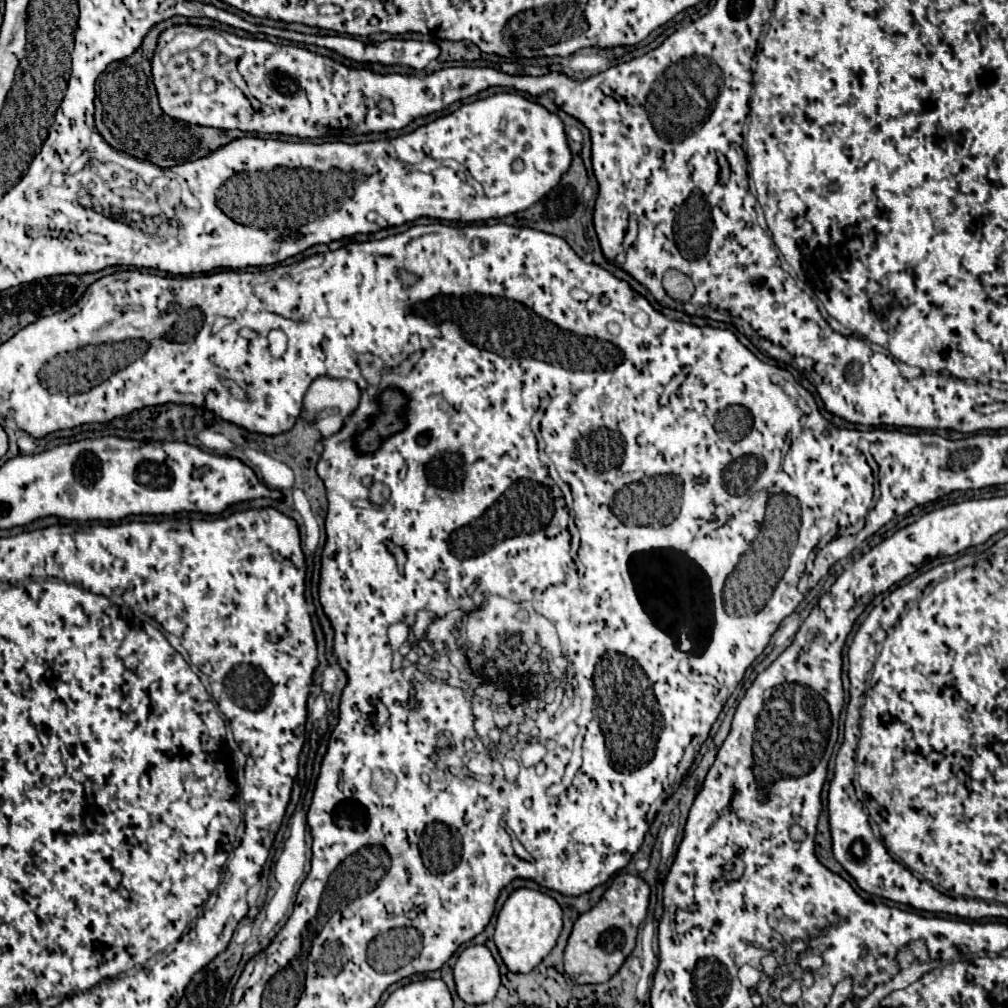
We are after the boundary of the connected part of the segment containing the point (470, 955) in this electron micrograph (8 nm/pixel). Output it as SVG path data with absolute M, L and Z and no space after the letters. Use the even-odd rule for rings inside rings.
M486 945L466 947L454 967L454 981L458 995L470 1003L480 1005L492 1001L500 987L500 971Z

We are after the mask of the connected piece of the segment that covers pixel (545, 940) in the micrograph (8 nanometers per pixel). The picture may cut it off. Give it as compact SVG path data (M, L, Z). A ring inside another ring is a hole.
M520 887L506 899L504 907L498 913L494 943L510 971L528 973L552 951L560 931L562 931L562 907L558 905L558 901L538 889Z

